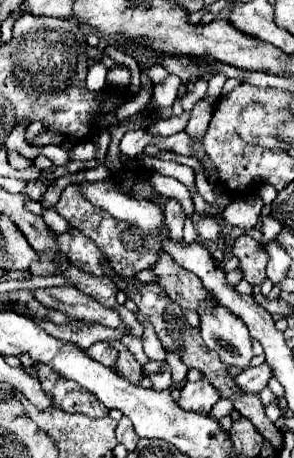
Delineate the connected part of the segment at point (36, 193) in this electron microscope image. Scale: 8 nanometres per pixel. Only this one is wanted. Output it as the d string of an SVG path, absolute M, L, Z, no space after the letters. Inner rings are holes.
M28 181L26 187L22 189L22 195L28 195L32 201L42 203L42 197L46 193L46 185L42 181Z

